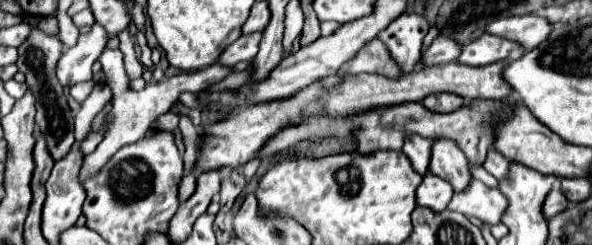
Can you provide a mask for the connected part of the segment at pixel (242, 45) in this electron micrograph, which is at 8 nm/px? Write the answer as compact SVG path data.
M261 31L249 33L249 35L241 35L235 43L231 43L223 51L223 57L219 57L219 63L235 65L239 61L251 61L259 51L259 41L261 41Z

